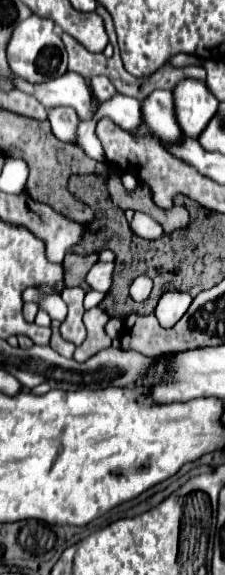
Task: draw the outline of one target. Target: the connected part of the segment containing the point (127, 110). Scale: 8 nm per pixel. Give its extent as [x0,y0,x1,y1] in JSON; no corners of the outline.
[97,93,141,131]

